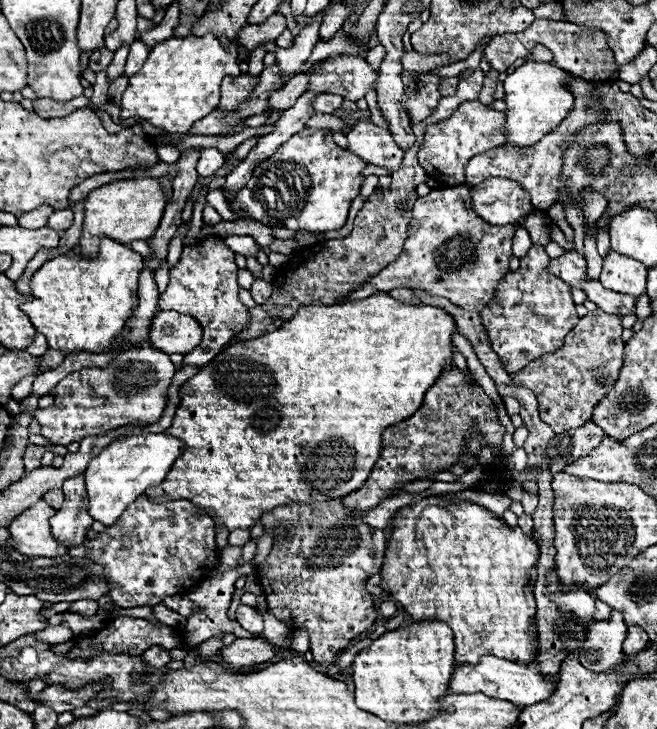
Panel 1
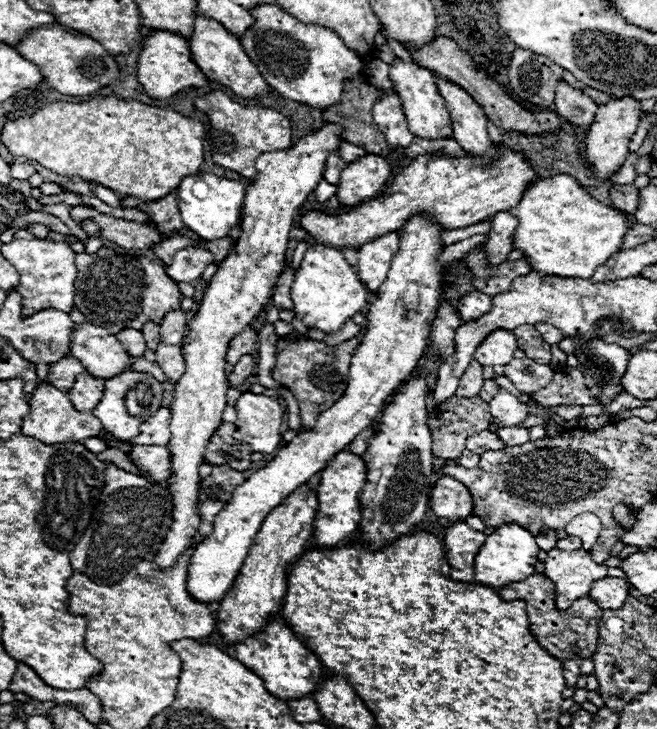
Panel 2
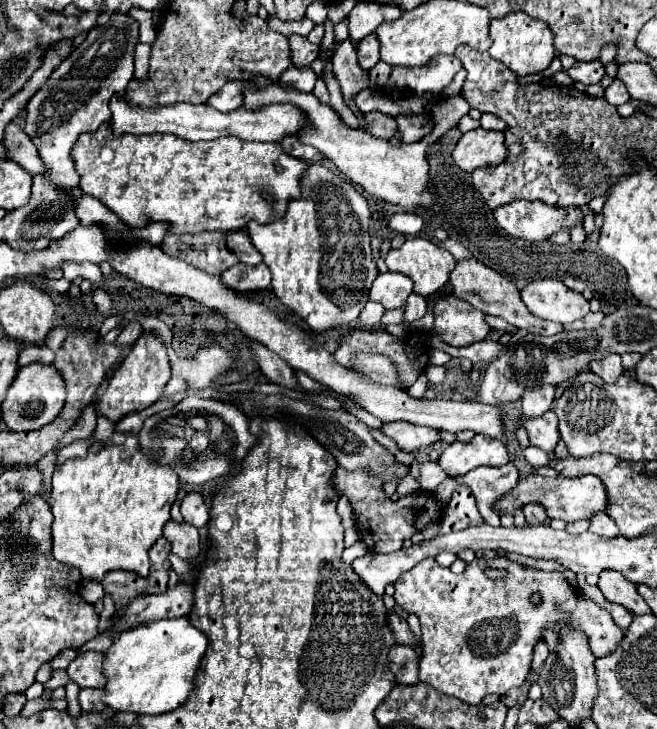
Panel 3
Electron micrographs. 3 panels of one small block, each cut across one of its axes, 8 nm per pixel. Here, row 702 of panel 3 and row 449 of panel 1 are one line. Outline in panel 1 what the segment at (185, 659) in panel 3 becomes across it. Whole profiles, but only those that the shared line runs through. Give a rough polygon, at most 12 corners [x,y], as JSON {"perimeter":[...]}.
{"perimeter":[[112,442],[90,460],[88,514],[104,526],[160,484],[184,444]]}

